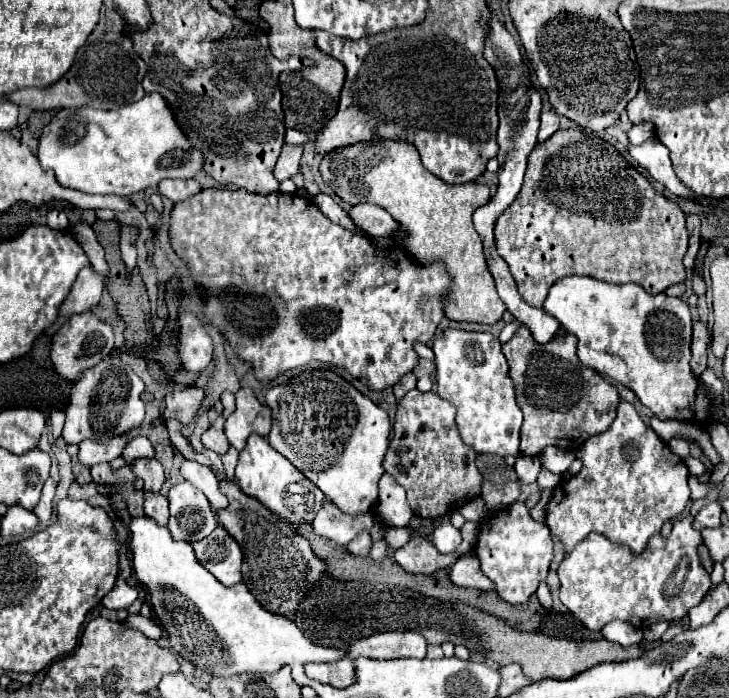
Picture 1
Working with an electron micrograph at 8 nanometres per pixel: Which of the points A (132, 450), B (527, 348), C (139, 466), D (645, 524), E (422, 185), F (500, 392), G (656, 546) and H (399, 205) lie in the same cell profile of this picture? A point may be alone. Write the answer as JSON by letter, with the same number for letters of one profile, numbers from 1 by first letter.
{"A":1,"B":2,"C":3,"D":4,"E":5,"F":6,"G":7,"H":5}

